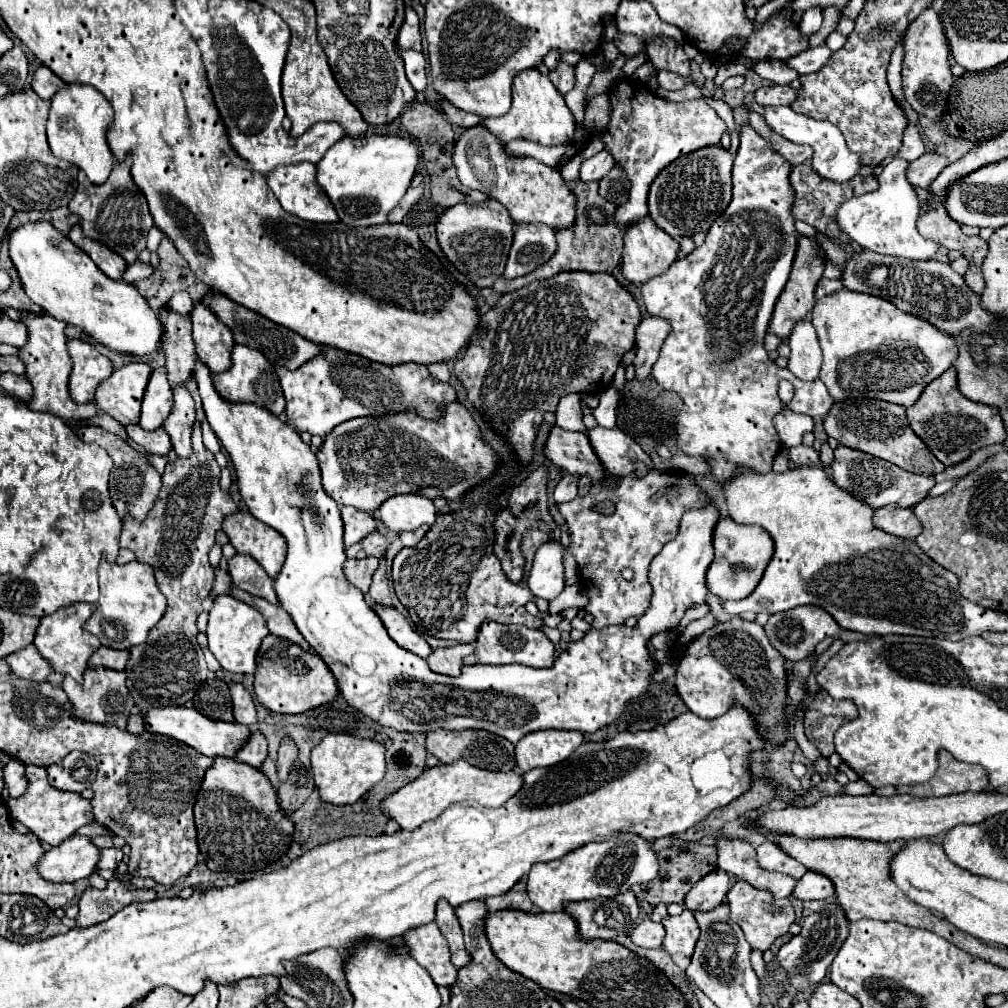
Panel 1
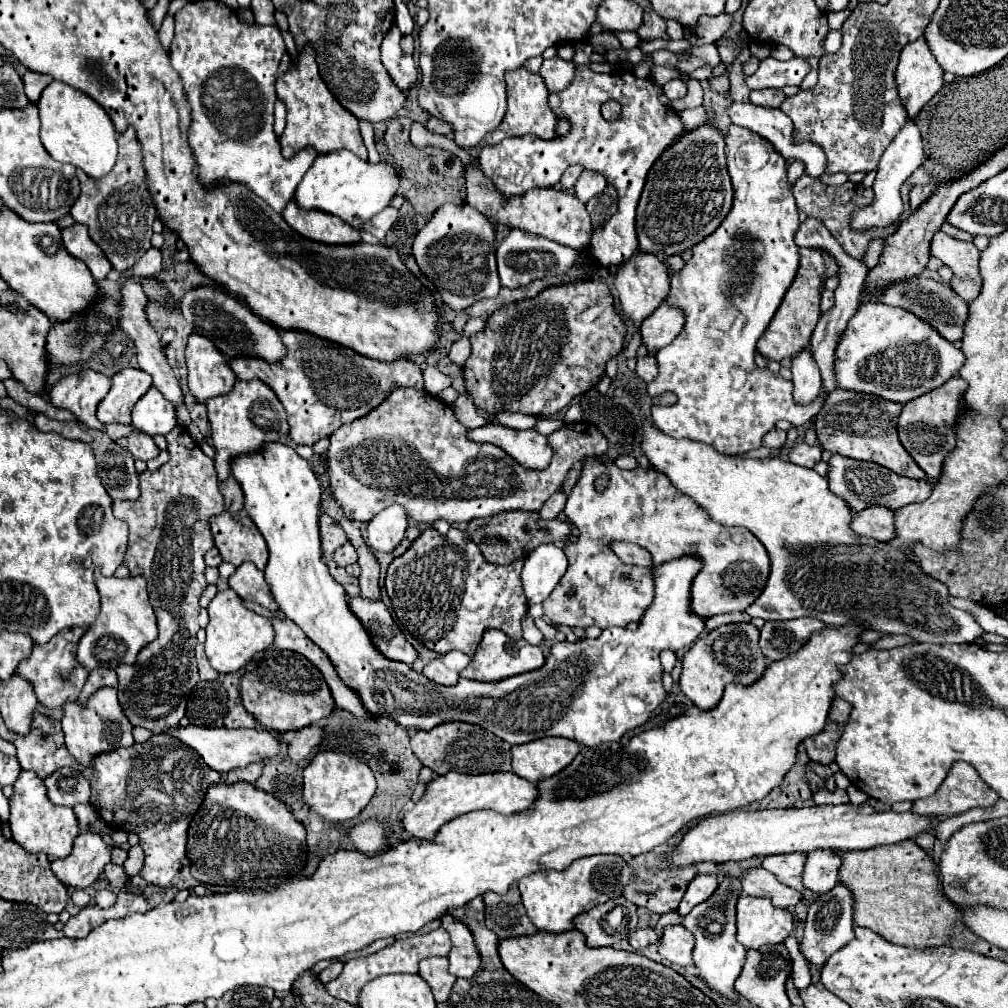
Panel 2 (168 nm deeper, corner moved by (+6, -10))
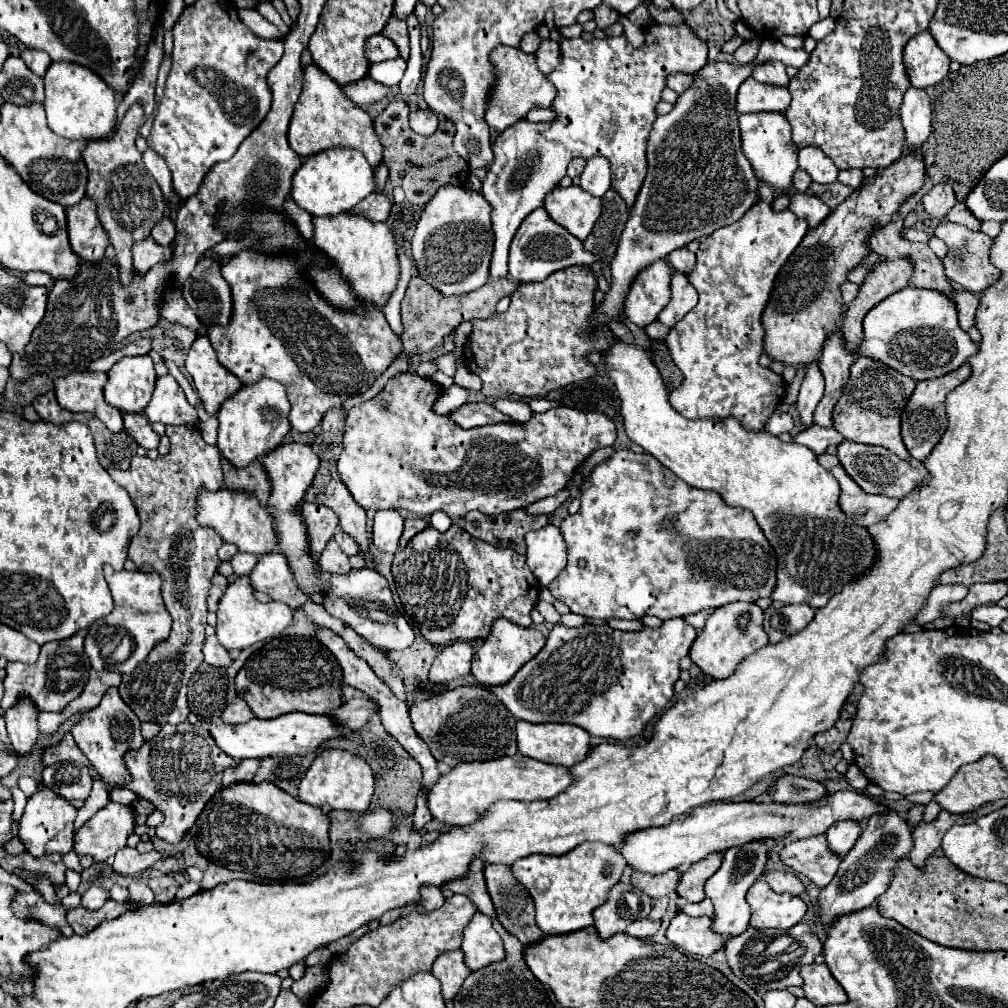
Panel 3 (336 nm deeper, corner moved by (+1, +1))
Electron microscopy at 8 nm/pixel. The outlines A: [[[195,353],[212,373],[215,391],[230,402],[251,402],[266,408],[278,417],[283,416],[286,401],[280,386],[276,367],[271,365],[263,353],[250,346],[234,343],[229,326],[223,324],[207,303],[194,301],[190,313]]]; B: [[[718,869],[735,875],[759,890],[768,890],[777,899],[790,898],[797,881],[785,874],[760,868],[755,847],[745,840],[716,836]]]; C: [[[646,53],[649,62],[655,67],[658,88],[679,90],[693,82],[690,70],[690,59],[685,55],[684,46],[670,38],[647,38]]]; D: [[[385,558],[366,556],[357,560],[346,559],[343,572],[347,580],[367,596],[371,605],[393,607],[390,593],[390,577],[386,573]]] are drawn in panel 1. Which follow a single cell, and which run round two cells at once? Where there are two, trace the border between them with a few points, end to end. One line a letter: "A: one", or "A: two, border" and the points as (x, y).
A: two, border (234, 343), (230, 349), (230, 365), (225, 370), (212, 373)
B: one
C: two, border (659, 71), (661, 69), (675, 71), (682, 76), (689, 77)
D: two, border (379, 559), (378, 565), (372, 574), (367, 595)

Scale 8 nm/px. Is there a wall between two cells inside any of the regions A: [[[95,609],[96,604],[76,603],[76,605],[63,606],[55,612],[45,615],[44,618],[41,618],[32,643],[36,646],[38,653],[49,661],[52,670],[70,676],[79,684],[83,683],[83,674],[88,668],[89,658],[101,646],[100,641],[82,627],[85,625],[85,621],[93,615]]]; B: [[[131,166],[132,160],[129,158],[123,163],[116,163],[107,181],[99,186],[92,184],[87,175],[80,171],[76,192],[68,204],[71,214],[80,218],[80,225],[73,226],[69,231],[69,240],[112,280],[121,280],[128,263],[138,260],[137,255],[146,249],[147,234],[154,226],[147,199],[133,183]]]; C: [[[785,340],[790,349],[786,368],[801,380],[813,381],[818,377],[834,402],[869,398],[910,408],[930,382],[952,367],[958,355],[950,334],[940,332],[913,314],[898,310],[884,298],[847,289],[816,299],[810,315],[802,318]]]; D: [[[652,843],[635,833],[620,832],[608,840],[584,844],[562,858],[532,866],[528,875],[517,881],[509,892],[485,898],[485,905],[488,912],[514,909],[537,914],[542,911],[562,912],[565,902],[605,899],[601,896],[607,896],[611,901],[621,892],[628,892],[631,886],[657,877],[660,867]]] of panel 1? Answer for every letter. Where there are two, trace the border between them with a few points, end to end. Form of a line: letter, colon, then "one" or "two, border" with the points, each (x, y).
A: one
B: two, border (80, 224), (81, 230), (85, 235), (106, 245), (128, 262)
C: two, border (809, 316), (816, 333), (822, 357), (818, 376)
D: two, border (526, 877), (526, 893), (541, 911)

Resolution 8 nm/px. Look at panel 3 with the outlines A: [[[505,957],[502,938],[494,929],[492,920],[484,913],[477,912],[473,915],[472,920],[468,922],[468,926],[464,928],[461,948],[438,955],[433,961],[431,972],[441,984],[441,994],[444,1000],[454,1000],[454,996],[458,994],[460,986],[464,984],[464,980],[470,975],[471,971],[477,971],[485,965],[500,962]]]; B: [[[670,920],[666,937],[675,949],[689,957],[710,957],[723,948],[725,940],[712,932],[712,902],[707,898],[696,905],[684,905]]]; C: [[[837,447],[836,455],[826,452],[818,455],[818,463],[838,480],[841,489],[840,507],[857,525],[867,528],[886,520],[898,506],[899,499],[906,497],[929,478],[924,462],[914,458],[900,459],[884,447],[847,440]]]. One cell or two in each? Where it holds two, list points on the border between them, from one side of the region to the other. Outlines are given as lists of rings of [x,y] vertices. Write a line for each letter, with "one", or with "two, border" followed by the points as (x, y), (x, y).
A: two, border (461, 948), (463, 962), (471, 970)
B: two, border (680, 912), (692, 916), (710, 916)
C: two, border (836, 454), (843, 470), (865, 492), (879, 493), (898, 500)

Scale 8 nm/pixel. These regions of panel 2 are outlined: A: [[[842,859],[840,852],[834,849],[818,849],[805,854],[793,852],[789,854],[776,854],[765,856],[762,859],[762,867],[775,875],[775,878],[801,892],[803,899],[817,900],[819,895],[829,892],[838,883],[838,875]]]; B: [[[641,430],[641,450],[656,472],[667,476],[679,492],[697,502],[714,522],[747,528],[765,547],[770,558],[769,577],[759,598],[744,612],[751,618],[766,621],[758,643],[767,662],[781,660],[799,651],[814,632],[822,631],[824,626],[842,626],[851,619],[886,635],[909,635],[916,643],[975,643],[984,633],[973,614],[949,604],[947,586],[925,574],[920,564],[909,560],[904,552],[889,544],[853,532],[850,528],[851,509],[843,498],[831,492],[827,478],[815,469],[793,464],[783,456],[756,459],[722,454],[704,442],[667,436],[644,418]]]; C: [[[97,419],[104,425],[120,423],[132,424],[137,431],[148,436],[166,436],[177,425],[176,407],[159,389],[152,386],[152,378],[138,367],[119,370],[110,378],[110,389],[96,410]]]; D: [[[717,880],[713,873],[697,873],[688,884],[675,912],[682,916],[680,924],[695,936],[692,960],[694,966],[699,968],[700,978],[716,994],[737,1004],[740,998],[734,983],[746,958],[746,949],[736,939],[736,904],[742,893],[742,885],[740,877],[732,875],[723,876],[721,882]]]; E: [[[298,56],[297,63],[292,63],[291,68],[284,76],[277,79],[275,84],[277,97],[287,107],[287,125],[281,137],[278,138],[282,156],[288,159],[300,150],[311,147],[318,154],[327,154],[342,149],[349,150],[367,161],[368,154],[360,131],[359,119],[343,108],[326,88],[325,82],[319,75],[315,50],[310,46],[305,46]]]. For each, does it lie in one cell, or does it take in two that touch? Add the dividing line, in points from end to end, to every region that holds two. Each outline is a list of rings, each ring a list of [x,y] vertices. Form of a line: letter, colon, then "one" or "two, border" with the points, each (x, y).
A: two, border (808, 854), (803, 865), (802, 883), (819, 894)
B: two, border (766, 621), (809, 616), (826, 624)
C: two, border (151, 384), (132, 406), (132, 423)
D: two, border (719, 882), (706, 899), (697, 903), (682, 917)
E: one

